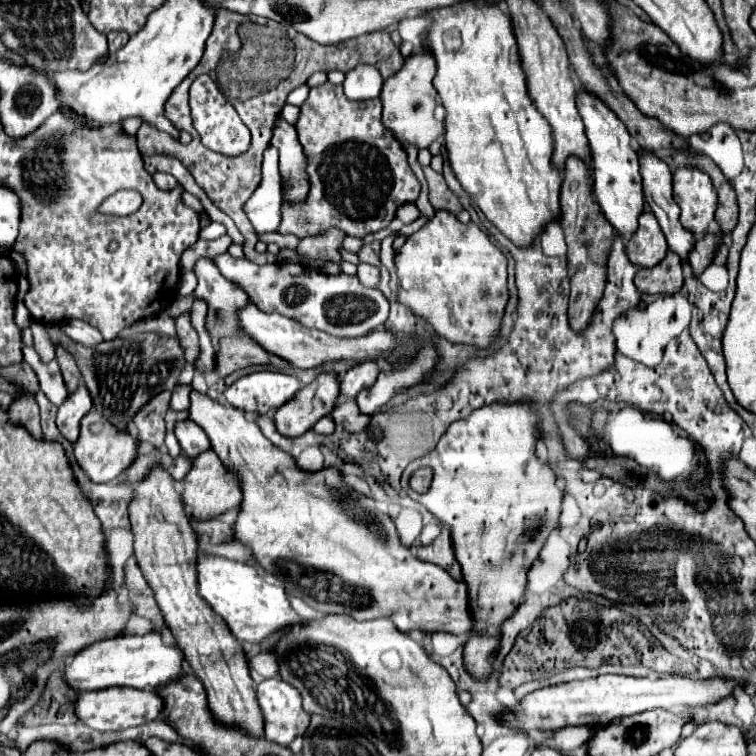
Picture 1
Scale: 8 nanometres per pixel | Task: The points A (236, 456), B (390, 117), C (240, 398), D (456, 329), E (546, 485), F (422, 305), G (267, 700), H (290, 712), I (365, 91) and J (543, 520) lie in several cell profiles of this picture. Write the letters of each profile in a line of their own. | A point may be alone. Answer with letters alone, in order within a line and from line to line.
A
B
C
D F
E J
G H
I

